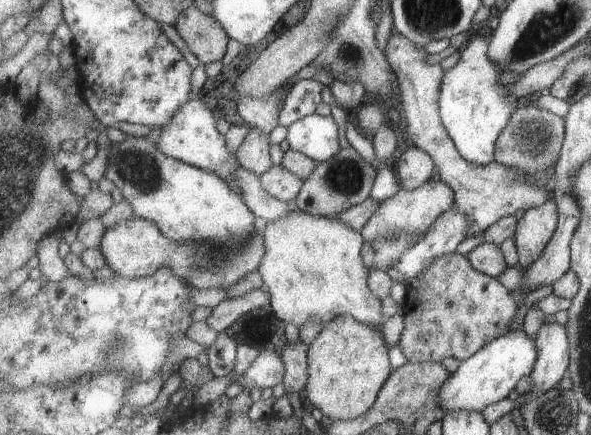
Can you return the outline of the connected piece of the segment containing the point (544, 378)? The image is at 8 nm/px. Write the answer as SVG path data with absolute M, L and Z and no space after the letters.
M544 322L535 338L540 352L531 374L535 382L534 388L530 394L519 397L525 404L534 398L540 398L549 390L556 389L558 382L567 376L571 363L566 325Z

